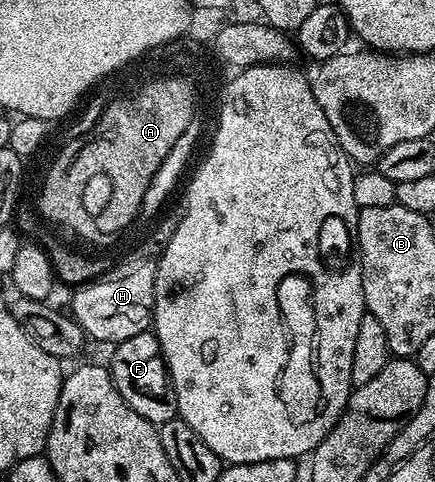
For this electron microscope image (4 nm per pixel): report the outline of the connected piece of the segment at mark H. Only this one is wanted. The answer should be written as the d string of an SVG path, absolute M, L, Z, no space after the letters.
M134 258L119 266L114 265L102 277L78 287L70 297L69 312L77 323L85 330L90 339L97 339L108 344L116 344L123 340L137 336L139 332L150 329L152 325L154 306L154 280L157 272L157 263L152 260Z

